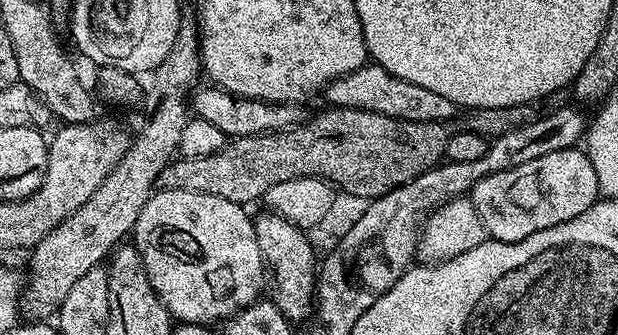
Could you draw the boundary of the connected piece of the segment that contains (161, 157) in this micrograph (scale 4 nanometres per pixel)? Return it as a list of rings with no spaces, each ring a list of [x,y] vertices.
[[[181,24],[178,39],[174,39],[174,47],[170,47],[170,55],[158,68],[151,70],[151,77],[153,113],[152,118],[145,123],[144,130],[137,137],[135,134],[131,138],[126,155],[112,169],[110,175],[102,183],[102,187],[98,187],[98,191],[94,191],[94,195],[90,195],[90,199],[86,199],[86,203],[82,203],[82,207],[78,207],[78,211],[74,211],[65,221],[58,223],[58,227],[54,227],[54,231],[50,231],[50,235],[46,235],[32,246],[30,250],[32,270],[29,271],[28,277],[26,273],[26,284],[22,289],[22,313],[25,318],[48,319],[51,313],[53,316],[66,299],[70,287],[74,287],[74,283],[78,283],[78,279],[82,279],[82,275],[86,275],[86,271],[101,264],[112,250],[127,238],[124,236],[127,233],[129,236],[135,230],[138,215],[142,215],[142,207],[146,207],[146,203],[154,192],[156,176],[177,156],[178,146],[182,139],[182,127],[186,127],[186,123],[190,119],[190,94],[197,84],[195,81],[201,80],[202,77],[200,30],[195,24]]]

